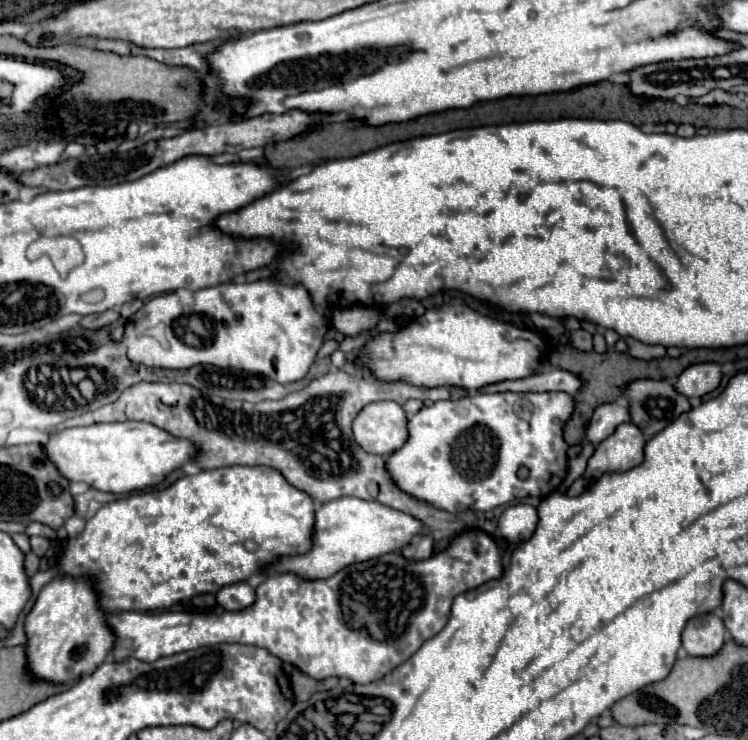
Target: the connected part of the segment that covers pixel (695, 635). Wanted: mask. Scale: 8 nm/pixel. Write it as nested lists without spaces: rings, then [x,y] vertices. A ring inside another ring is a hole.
[[[714,613],[698,615],[690,619],[682,633],[682,647],[688,655],[716,655],[726,641],[726,627]],[[706,623],[706,625],[694,625]]]

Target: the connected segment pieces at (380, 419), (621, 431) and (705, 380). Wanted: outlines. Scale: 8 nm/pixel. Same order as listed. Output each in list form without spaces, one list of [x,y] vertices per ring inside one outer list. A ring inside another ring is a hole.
[[[378,401],[366,405],[354,419],[354,437],[364,451],[374,455],[390,455],[408,439],[406,413],[394,401]]]
[[[620,425],[614,435],[606,437],[596,447],[596,453],[588,459],[584,479],[594,481],[610,471],[628,471],[638,467],[644,461],[644,445],[646,437],[636,425]]]
[[[698,363],[684,369],[674,383],[676,393],[684,397],[702,397],[720,385],[720,365],[718,363]]]

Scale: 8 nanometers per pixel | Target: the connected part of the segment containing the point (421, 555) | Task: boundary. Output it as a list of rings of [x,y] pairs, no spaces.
[[[424,533],[424,535],[418,535],[408,547],[404,547],[400,551],[406,559],[414,559],[414,561],[422,561],[422,559],[428,559],[432,555],[432,535],[430,533]]]

